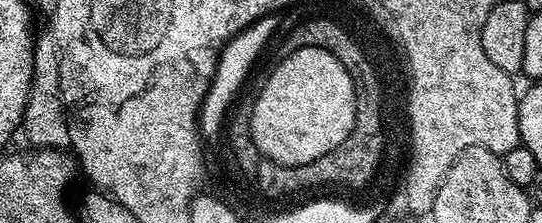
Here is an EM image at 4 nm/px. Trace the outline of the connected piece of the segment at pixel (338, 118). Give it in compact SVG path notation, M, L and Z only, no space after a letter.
M305 47L299 51L293 52L287 57L280 57L279 63L275 66L275 71L268 76L263 82L263 87L259 90L259 95L254 95L253 105L251 109L251 139L255 142L255 149L268 163L275 166L295 166L309 164L310 161L317 160L323 156L323 150L330 152L331 146L335 146L335 142L339 142L339 138L346 138L350 132L347 131L347 126L351 126L351 107L353 107L353 80L350 78L345 67L341 64L337 57L333 56L332 52L322 50L319 47Z

